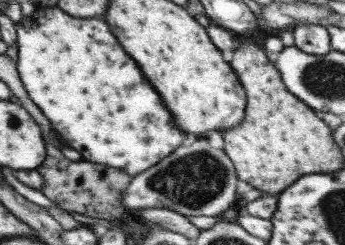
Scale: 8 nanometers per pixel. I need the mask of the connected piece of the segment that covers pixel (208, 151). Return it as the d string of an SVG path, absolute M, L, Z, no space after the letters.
M188 138L187 143L177 147L159 165L154 165L132 176L130 184L120 197L125 209L167 208L188 217L207 215L220 218L221 213L231 206L237 206L235 197L235 171L223 151L209 147L205 139Z

